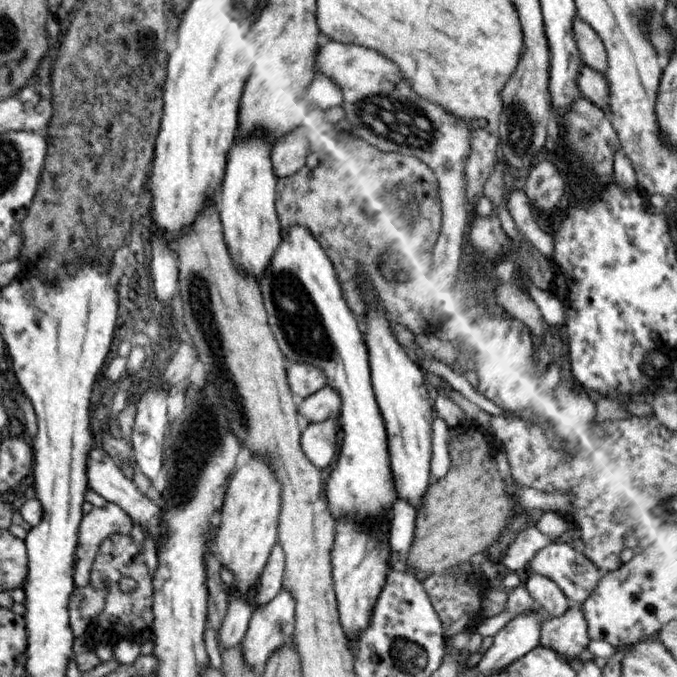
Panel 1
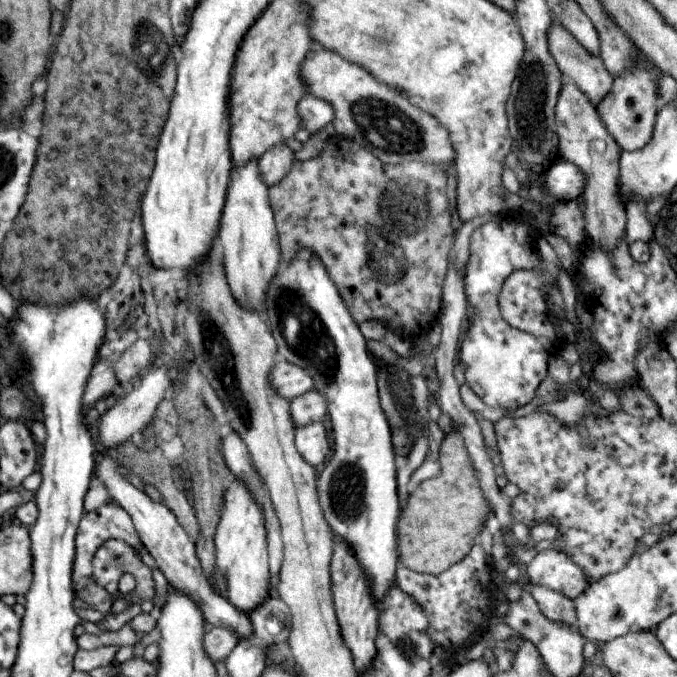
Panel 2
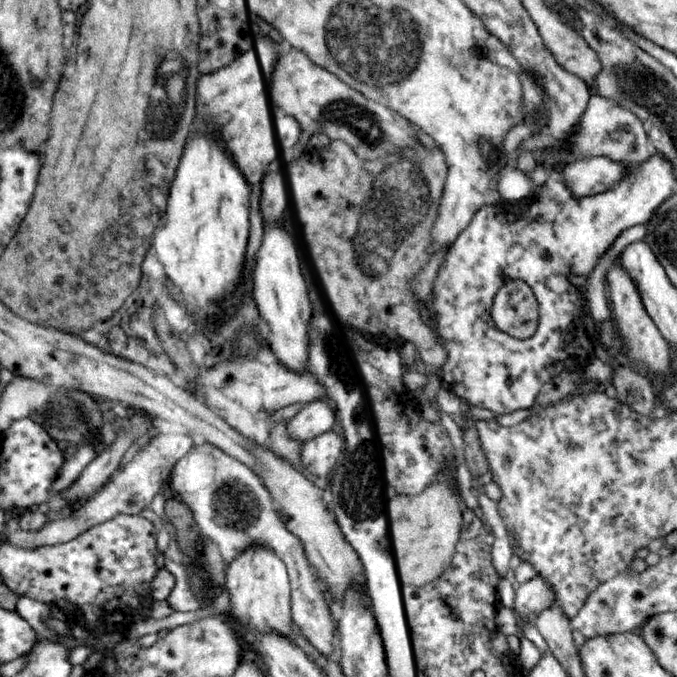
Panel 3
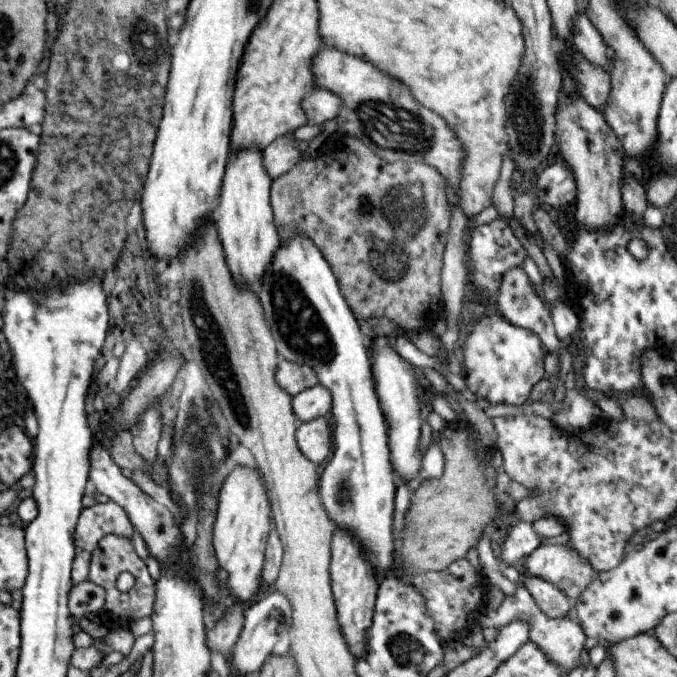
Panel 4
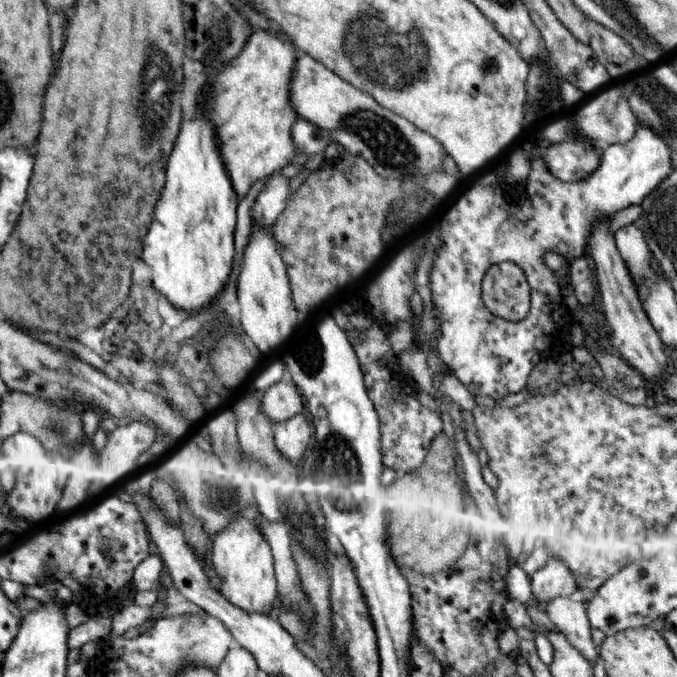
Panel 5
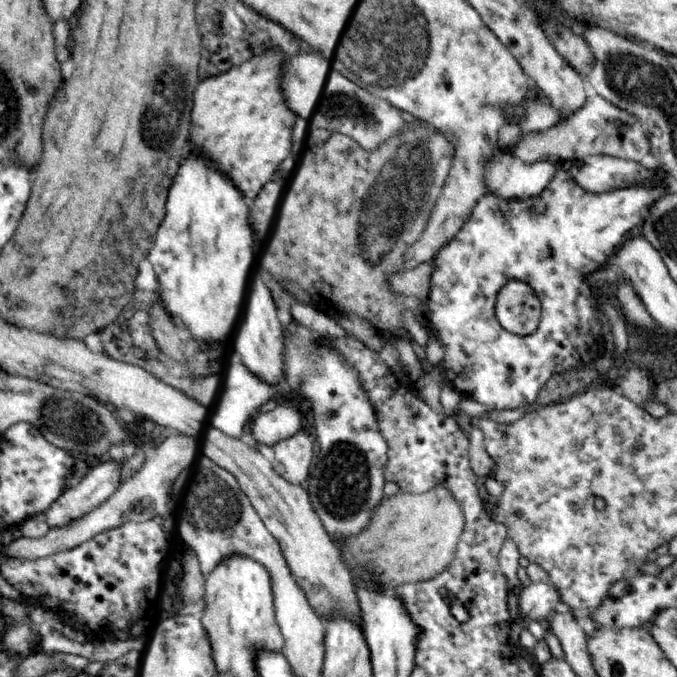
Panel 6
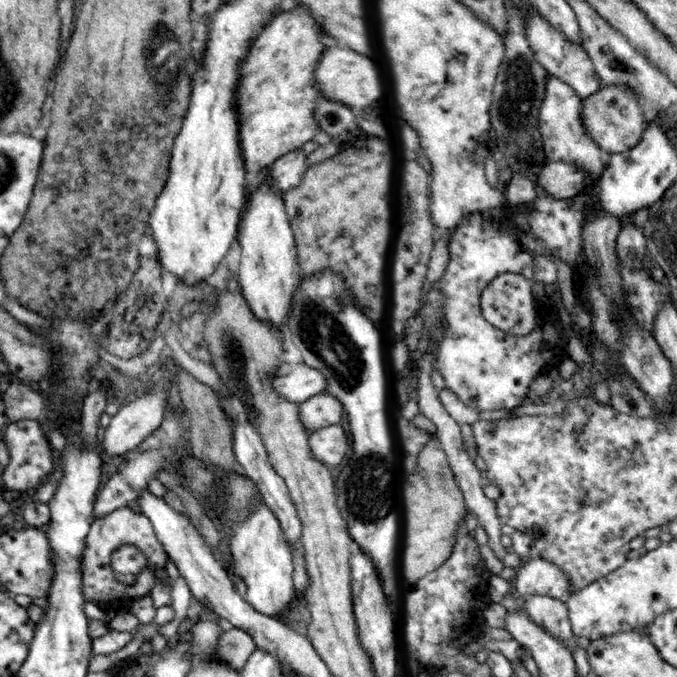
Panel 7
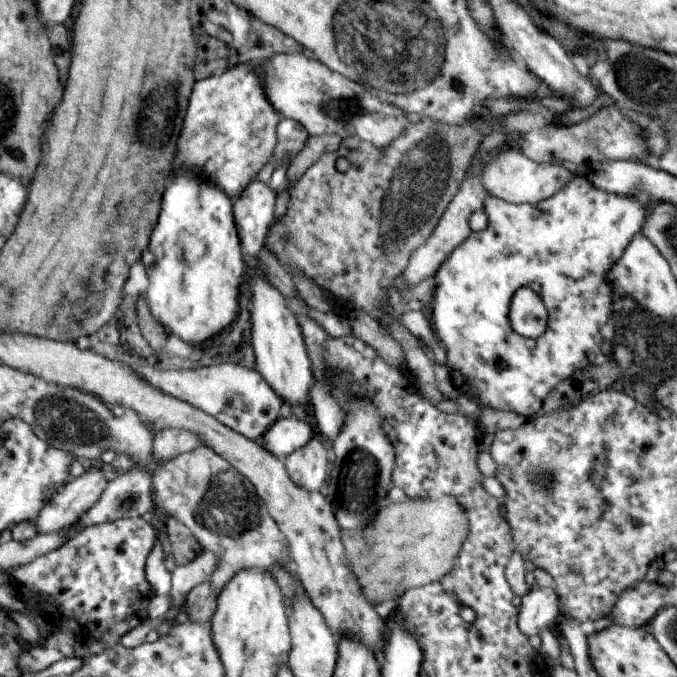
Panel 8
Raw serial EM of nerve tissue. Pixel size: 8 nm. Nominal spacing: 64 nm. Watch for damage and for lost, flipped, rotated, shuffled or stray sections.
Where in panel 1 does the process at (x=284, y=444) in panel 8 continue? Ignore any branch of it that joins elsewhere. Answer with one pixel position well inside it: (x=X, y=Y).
(x=327, y=404)

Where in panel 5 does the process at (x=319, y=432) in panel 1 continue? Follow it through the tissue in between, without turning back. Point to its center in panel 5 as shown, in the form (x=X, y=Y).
(x=291, y=439)

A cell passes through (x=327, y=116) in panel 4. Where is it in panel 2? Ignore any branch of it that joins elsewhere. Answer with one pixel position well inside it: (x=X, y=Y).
(x=315, y=115)

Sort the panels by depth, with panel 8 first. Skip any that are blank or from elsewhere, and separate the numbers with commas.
8, 6, 3, 5, 7, 2, 4, 1

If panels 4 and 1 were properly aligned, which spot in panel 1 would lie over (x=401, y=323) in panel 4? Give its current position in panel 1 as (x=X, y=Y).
(x=406, y=329)

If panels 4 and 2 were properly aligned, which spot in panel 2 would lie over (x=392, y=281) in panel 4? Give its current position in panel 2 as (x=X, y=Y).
(x=392, y=281)

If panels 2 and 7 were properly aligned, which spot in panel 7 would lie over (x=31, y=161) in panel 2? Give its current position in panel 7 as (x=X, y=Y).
(x=38, y=161)

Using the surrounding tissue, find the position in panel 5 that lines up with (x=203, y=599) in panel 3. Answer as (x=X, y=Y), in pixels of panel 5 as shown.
(x=191, y=588)

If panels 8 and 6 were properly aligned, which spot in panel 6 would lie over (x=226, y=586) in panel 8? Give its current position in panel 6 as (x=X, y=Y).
(x=213, y=582)

